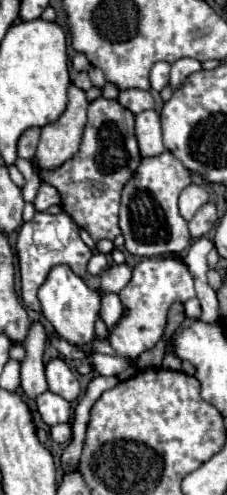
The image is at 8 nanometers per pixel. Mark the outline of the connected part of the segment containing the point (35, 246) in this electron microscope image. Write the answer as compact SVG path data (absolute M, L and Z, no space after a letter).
M62 211L58 215L36 213L32 221L22 225L22 229L18 233L18 241L16 241L16 251L18 251L20 277L22 277L22 301L34 311L40 311L40 303L38 303L36 291L44 283L48 271L54 265L58 265L58 263L70 265L76 275L84 277L86 275L86 265L88 265L88 261L92 257L90 249L80 239L78 225L72 221L72 217L66 211Z

